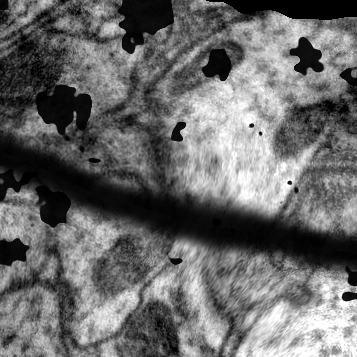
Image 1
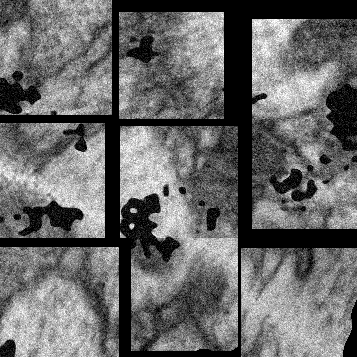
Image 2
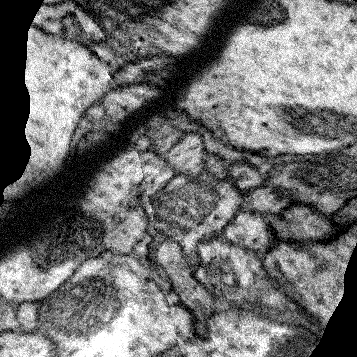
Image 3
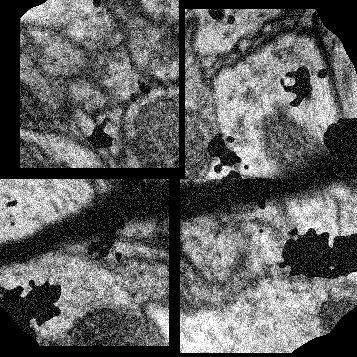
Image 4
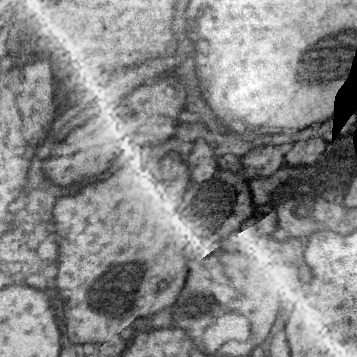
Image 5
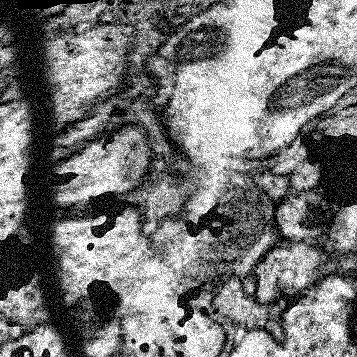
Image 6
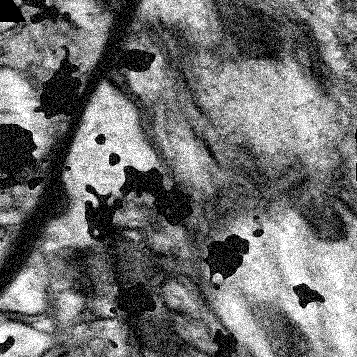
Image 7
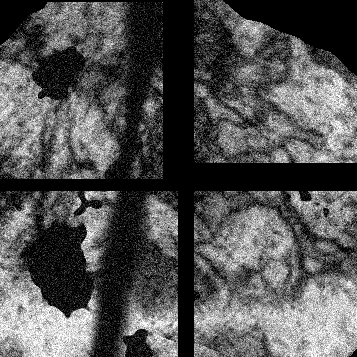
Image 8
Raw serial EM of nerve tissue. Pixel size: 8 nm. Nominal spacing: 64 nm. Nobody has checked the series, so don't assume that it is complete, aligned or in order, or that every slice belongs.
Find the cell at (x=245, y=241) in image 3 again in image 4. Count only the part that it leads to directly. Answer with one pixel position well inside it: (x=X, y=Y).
(x=117, y=72)

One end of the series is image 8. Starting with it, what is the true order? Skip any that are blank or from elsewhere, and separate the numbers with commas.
8, 5, 2, 7, 6, 4, 1, 3

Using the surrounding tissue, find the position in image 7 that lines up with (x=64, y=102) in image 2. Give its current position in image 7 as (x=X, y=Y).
(x=169, y=119)

